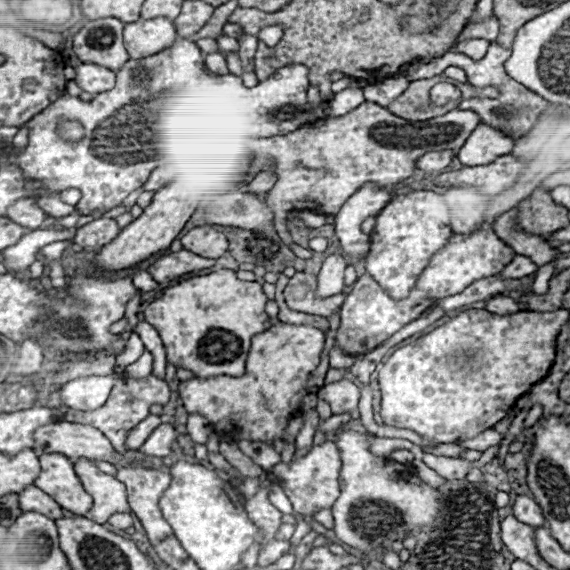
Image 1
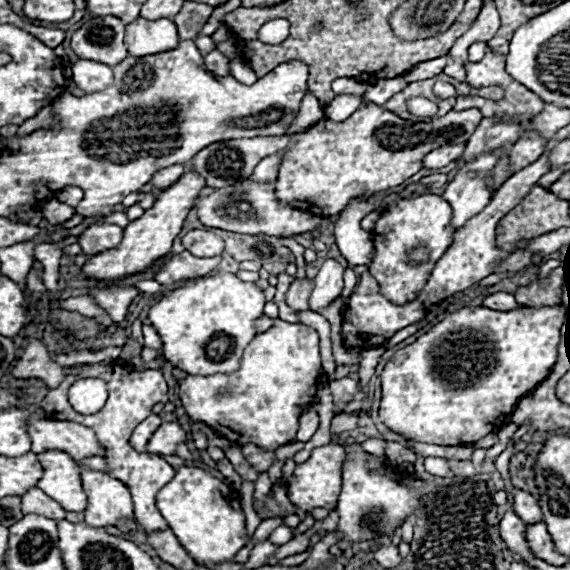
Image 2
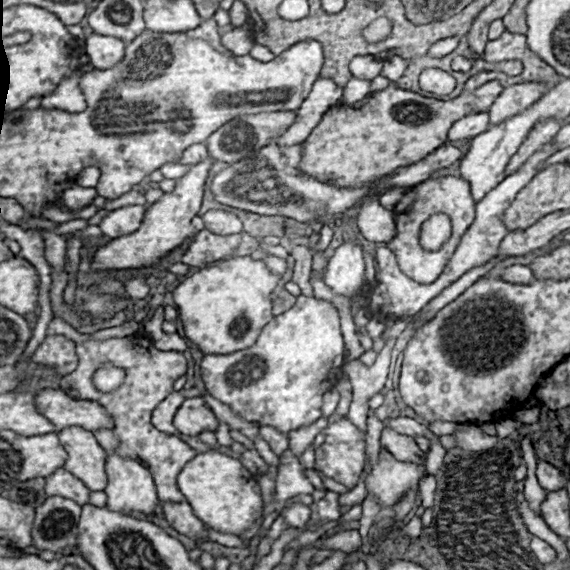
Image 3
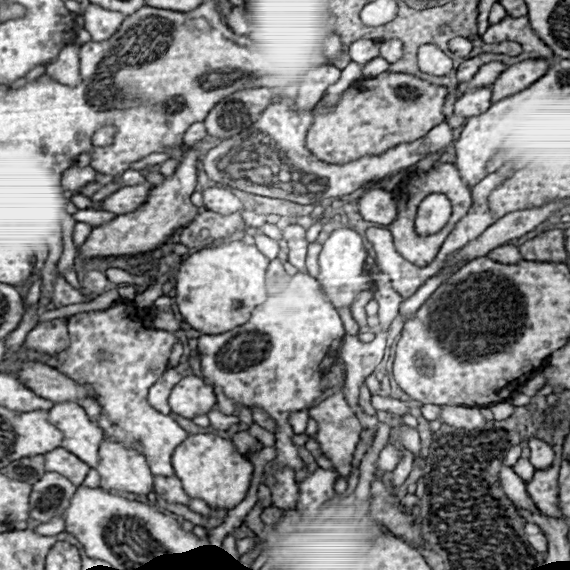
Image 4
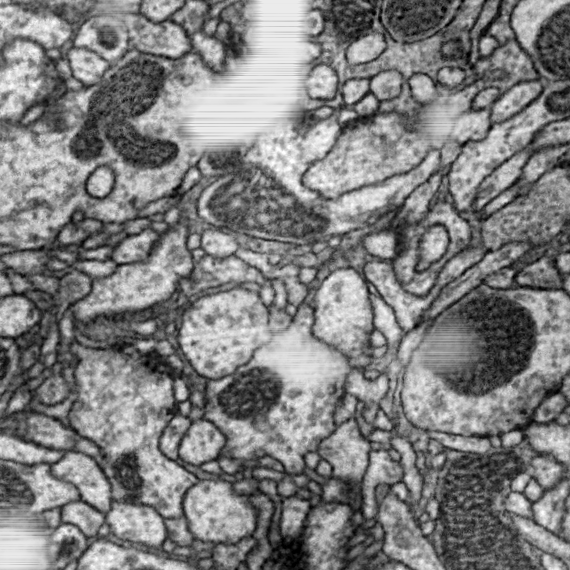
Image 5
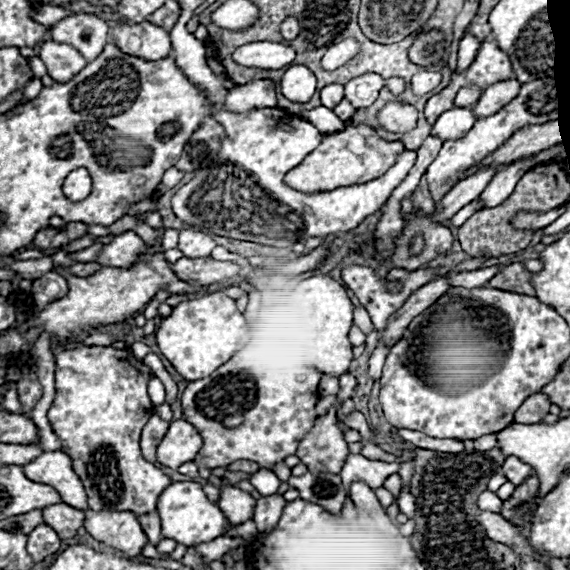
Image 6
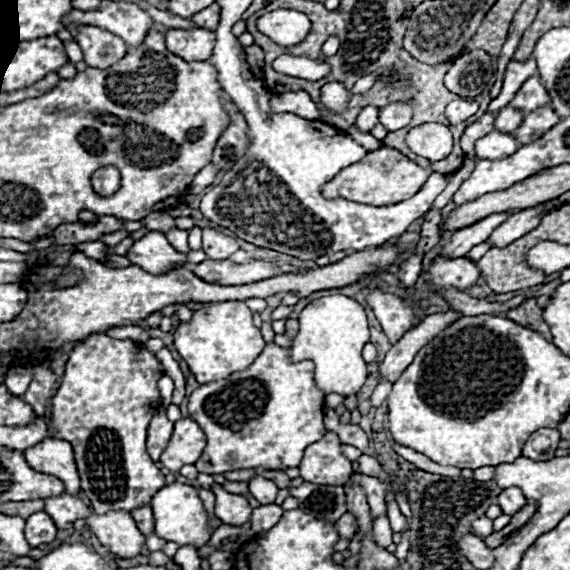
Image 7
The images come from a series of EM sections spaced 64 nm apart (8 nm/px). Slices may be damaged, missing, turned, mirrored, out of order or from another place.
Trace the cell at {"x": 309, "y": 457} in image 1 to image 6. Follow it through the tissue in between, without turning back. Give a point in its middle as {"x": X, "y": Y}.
{"x": 324, "y": 450}

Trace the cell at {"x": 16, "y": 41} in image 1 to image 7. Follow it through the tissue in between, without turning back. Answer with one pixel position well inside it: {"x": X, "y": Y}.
{"x": 30, "y": 61}

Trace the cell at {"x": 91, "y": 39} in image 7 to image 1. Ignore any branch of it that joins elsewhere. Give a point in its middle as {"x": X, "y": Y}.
{"x": 95, "y": 79}

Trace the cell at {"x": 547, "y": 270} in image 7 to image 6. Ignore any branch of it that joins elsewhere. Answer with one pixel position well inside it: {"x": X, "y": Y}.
{"x": 523, "y": 223}

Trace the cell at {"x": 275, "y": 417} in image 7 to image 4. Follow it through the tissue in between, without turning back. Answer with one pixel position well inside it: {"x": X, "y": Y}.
{"x": 275, "y": 362}

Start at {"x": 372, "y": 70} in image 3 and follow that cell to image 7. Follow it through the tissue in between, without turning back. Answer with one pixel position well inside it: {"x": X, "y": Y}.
{"x": 365, "y": 123}

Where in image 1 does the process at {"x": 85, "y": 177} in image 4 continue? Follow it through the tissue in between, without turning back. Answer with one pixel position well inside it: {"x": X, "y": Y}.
{"x": 51, "y": 204}

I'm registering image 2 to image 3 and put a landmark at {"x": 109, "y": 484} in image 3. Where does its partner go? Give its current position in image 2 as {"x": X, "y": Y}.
{"x": 87, "y": 505}

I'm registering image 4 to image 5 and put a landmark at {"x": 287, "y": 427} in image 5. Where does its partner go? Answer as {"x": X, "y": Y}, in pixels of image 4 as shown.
{"x": 279, "y": 388}

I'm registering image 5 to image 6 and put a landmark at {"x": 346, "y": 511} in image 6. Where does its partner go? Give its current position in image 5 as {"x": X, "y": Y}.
{"x": 370, "y": 509}

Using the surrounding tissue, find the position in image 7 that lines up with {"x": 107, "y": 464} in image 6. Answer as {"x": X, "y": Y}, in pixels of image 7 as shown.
{"x": 110, "y": 457}

